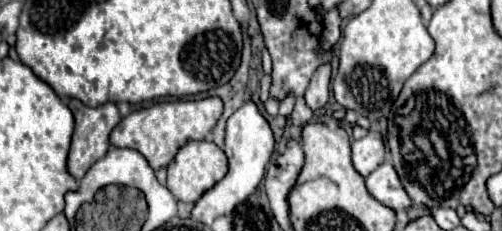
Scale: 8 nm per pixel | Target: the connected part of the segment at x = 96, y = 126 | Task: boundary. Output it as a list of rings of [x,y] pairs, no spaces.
[[[71,100],[69,102],[69,108],[75,116],[75,132],[73,132],[73,140],[71,140],[71,150],[69,150],[69,172],[73,174],[75,180],[81,180],[87,170],[107,154],[111,142],[109,142],[109,134],[111,130],[119,124],[121,116],[119,116],[119,110],[117,110],[117,104],[113,102],[105,102],[101,106],[95,106],[95,108],[89,108],[85,106],[83,102],[79,100]]]

